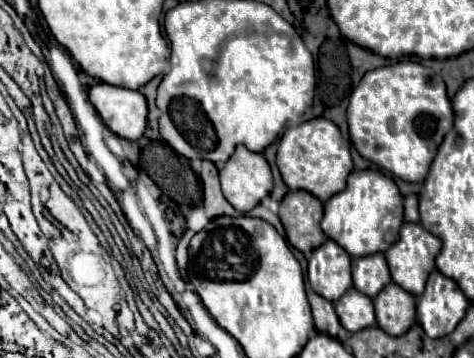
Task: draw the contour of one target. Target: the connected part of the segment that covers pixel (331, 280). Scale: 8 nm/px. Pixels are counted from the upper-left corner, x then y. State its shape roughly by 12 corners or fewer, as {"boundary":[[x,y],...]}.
{"boundary":[[332,239],[308,261],[310,287],[328,301],[352,287],[350,255]]}

